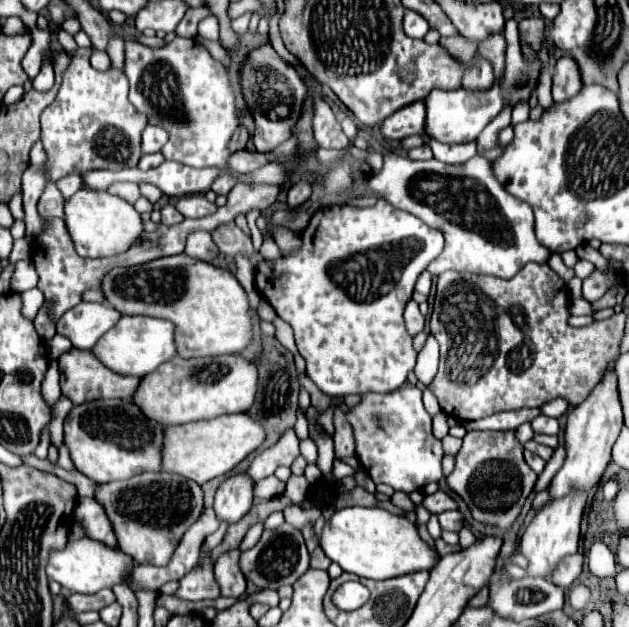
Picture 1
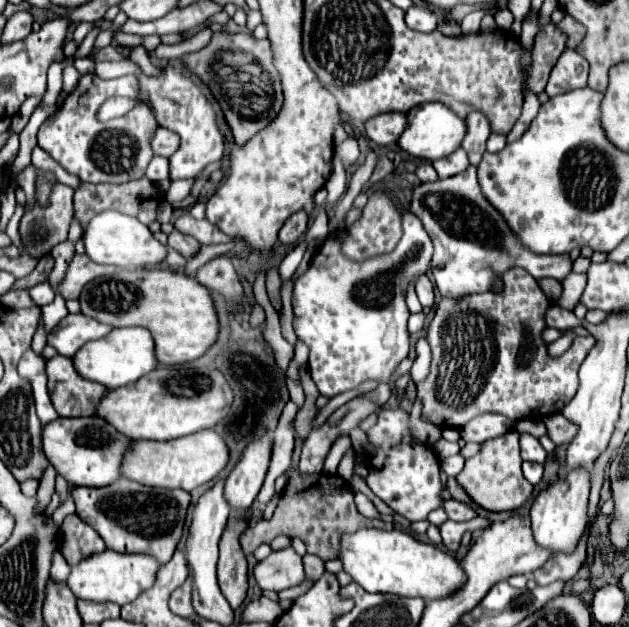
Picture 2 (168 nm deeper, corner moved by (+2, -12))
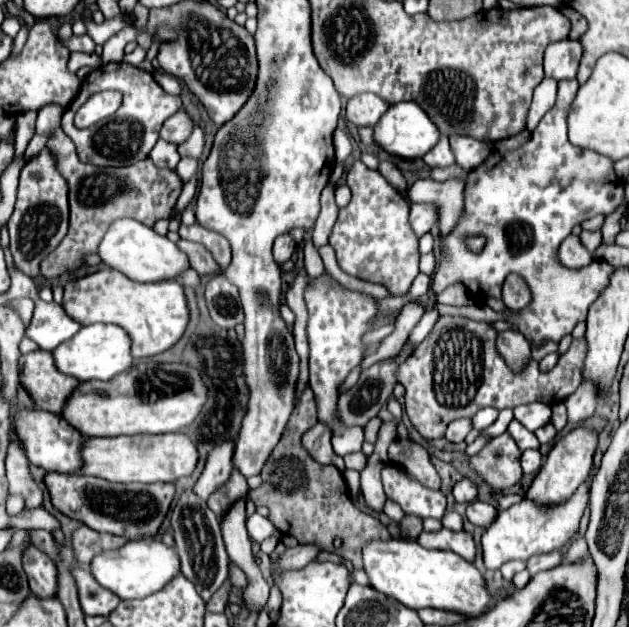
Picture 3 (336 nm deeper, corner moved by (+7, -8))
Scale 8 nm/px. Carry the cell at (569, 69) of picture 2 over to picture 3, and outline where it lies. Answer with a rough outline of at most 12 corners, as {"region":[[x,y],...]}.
{"region":[[566,38],[544,54],[544,76],[576,78],[582,46]]}

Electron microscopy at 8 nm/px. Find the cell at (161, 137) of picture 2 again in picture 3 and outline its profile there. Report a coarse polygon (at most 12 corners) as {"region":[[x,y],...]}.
{"region":[[176,112],[164,122],[160,138],[182,144],[190,136],[194,120]]}

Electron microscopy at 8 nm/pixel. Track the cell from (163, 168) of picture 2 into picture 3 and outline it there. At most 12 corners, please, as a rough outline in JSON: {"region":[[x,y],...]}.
{"region":[[164,140],[150,152],[158,168],[174,170],[180,160],[176,144]]}

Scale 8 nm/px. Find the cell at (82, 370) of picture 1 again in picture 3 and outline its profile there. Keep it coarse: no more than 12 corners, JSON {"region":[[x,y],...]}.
{"region":[[54,356],[20,358],[20,384],[40,410],[62,414],[78,380]]}

